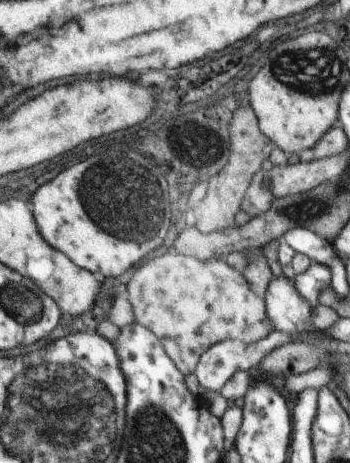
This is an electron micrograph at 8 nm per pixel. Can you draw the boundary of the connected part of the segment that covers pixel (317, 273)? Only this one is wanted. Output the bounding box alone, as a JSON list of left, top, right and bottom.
[292,263,331,310]

